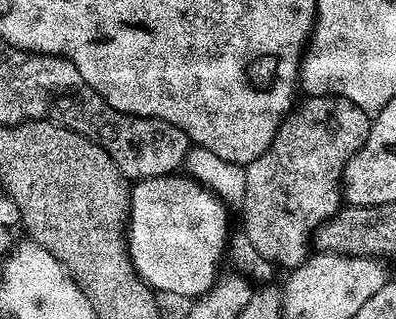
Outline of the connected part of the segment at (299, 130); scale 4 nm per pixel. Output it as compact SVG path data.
M314 95L304 101L306 103L302 107L300 104L281 123L268 149L245 167L247 189L239 203L241 215L245 218L248 246L259 249L259 253L277 269L292 269L304 263L311 254L311 240L317 231L341 211L345 167L355 157L363 141L367 141L371 122L370 112L359 109L359 105L338 95Z

